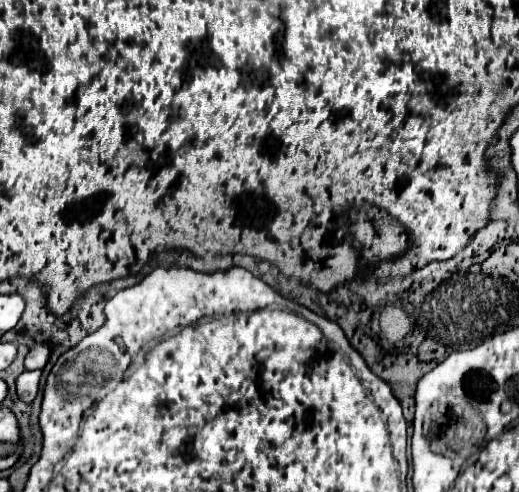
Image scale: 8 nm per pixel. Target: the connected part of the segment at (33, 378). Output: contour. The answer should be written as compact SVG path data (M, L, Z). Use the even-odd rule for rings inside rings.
M24 371L16 379L16 393L24 403L32 403L36 393L38 393L38 381L40 381L42 371Z

